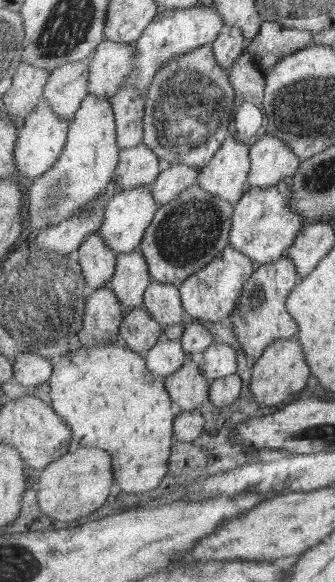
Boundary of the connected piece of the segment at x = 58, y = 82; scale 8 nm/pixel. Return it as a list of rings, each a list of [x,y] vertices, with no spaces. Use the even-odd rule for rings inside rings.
[[[91,58],[65,64],[50,73],[43,95],[48,106],[65,121],[75,121],[89,92]]]

